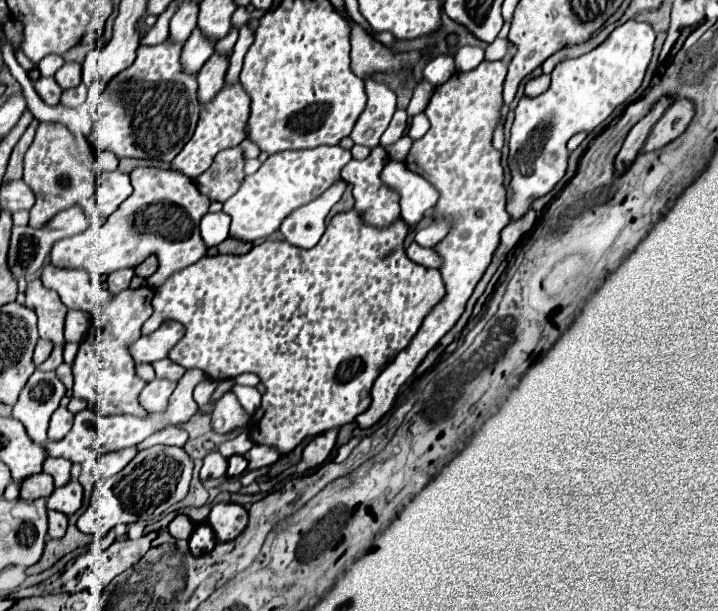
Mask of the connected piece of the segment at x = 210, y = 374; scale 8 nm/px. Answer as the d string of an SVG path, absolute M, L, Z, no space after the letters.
M352 209L346 213L334 215L326 227L326 233L318 241L318 245L308 251L294 247L288 241L262 241L260 245L254 245L246 255L202 257L194 265L188 265L188 267L172 273L172 277L168 277L156 289L156 297L152 299L154 319L174 319L174 321L180 321L186 329L182 341L170 349L168 359L182 365L184 369L200 369L212 381L224 381L230 377L238 377L242 373L256 373L260 377L260 381L266 385L266 391L262 395L258 417L254 413L248 423L248 433L250 433L252 441L262 443L262 445L274 445L282 455L294 451L306 437L316 437L328 429L352 423L360 413L364 413L370 407L370 401L372 401L370 387L372 387L374 379L404 347L408 347L408 343L420 329L424 317L446 295L446 287L440 277L440 271L426 269L422 265L416 265L414 261L408 261L408 257L404 253L406 235L408 235L408 225L402 219L380 229L380 227L372 227L372 225L364 223L362 215Z

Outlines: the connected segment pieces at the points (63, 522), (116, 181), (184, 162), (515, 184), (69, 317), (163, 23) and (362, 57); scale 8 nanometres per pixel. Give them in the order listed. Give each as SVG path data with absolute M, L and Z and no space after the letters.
M48 511L48 535L50 535L52 539L64 537L66 527L68 527L68 517L66 517L64 513Z
M120 171L100 173L98 175L98 191L96 191L96 209L98 213L107 218L114 213L122 201L126 201L132 195L130 177Z
M236 81L232 85L224 85L218 91L218 97L214 97L212 101L208 101L202 107L200 121L198 121L198 127L196 127L192 139L184 145L184 149L178 153L178 157L170 163L170 169L180 171L180 173L188 175L190 179L196 179L198 175L202 175L212 165L214 157L222 149L236 147L246 139L248 117L250 117L250 97L248 97L248 93L244 93L240 81Z
M632 19L616 27L612 35L594 51L556 65L552 71L552 85L546 93L534 99L520 99L508 141L512 197L508 199L506 209L510 221L524 217L524 213L532 207L532 201L550 193L564 177L568 167L568 139L580 131L592 133L640 87L652 59L654 39L654 29L648 23L638 23Z
M68 311L64 321L64 337L68 343L80 343L88 331L90 313L86 311Z
M172 3L170 7L168 7L168 11L164 11L160 17L158 17L158 21L156 21L156 25L140 39L140 45L156 45L156 43L162 43L162 41L166 41L168 39L168 23L170 23L170 17L174 15L174 11L176 11L176 5L178 3Z
M350 23L350 27L352 27L352 71L362 79L376 71L402 71L404 67L414 65L420 57L420 53L416 51L394 55L387 46L370 37L360 25Z

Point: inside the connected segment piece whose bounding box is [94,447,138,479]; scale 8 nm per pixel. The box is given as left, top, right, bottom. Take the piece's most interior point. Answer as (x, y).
(109, 464)

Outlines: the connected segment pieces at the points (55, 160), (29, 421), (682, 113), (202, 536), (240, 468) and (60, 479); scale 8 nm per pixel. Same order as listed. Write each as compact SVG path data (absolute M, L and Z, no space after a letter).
M42 123L36 129L36 137L24 157L24 183L28 183L36 195L36 205L30 211L30 227L44 227L58 211L76 205L78 199L94 187L96 171L92 169L92 161L96 161L96 151L84 151L64 125Z
M36 369L26 387L22 389L18 403L14 405L12 417L24 423L28 435L36 443L46 443L48 435L48 421L54 409L60 405L66 387L56 377L54 371L40 371Z
M676 99L668 107L664 117L650 131L650 137L646 139L642 151L654 151L672 143L676 137L680 137L686 131L692 117L694 117L694 103L688 99Z
M200 523L200 525L194 529L192 537L190 537L190 551L192 551L194 555L202 555L202 553L212 551L214 545L216 545L216 535L214 535L212 527L206 525L206 523Z
M232 455L228 459L228 471L226 471L226 475L228 477L238 477L240 473L246 471L246 467L248 467L248 461L242 455Z
M48 457L44 461L44 473L52 475L56 487L62 487L62 485L66 485L70 481L70 467L72 467L72 463L68 459Z

